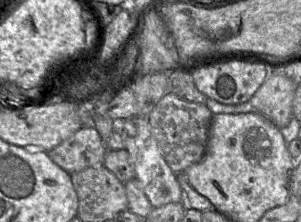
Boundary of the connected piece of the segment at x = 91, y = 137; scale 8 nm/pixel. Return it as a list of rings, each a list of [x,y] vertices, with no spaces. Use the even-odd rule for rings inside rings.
[[[84,125],[48,151],[50,158],[68,173],[103,166],[107,146],[93,125]]]

